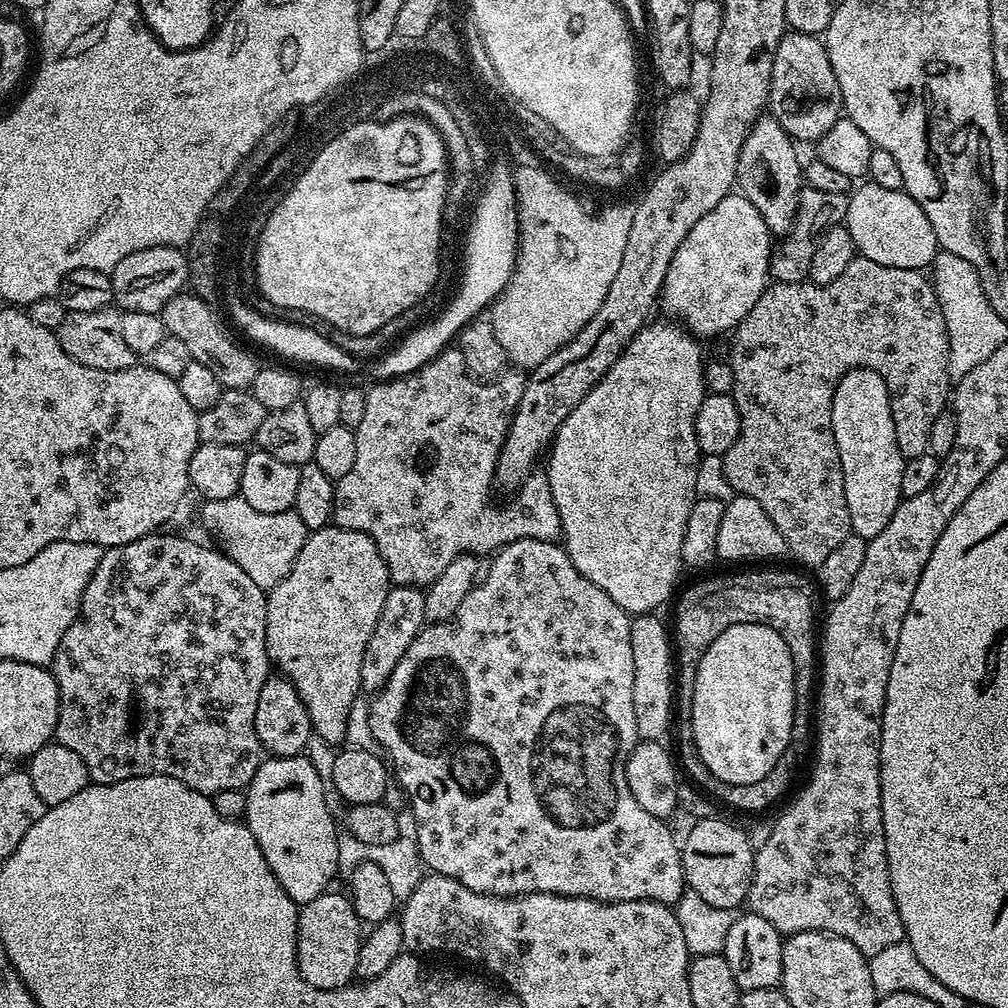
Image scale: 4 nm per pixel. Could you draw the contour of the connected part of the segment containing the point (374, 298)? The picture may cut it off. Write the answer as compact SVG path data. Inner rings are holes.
M399 116L396 119L379 121L368 119L363 124L350 126L340 137L334 138L330 143L325 145L312 161L291 181L290 187L285 191L276 204L276 208L269 213L268 218L264 221L264 228L260 231L260 237L256 241L255 248L255 283L258 285L258 292L261 297L270 302L274 302L278 306L286 306L294 310L306 310L310 314L318 314L318 318L322 318L326 322L330 322L339 328L342 332L349 332L355 336L365 336L374 330L378 330L378 326L386 326L386 322L390 322L390 318L394 318L398 314L415 309L416 303L431 290L436 284L436 279L440 276L440 231L444 228L444 203L448 200L448 180L450 181L450 157L448 150L444 146L444 140L440 137L440 131L433 124L428 123L423 116Z

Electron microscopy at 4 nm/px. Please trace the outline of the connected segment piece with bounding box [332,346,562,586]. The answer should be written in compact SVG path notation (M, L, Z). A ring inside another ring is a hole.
M449 346L444 351L438 353L428 364L423 364L421 368L415 368L410 374L405 376L396 376L392 380L381 380L373 383L367 389L368 397L366 398L366 411L362 417L362 422L354 430L356 441L358 442L358 454L346 478L335 481L336 493L334 494L334 510L332 511L332 519L335 527L345 528L346 530L354 530L355 532L366 532L368 537L374 542L374 546L378 546L378 554L382 554L382 558L388 567L388 575L393 585L409 584L411 586L427 586L434 583L438 578L438 574L442 574L442 570L446 570L446 566L450 566L450 562L454 562L454 558L459 556L467 556L469 554L484 558L484 555L495 554L500 549L505 548L507 544L512 544L516 540L550 540L553 542L561 539L560 531L560 515L554 506L554 498L550 490L550 482L548 481L548 473L544 470L533 470L529 472L520 485L516 496L509 502L505 508L499 508L492 501L492 488L496 484L496 463L500 458L500 451L504 446L504 439L508 434L508 426L512 422L512 413L515 412L518 402L522 398L522 390L526 379L525 373L520 370L505 371L499 378L488 382L481 382L474 376L468 375L468 370L464 366L464 359L460 353L459 347ZM406 502L410 502L410 518L404 526L404 522L400 522L400 526L396 526L398 518L396 518L396 510L404 510Z

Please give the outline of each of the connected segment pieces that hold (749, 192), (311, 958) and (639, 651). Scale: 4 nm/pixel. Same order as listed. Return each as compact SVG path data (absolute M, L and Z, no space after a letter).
M764 114L753 122L740 151L736 171L739 191L754 206L754 210L762 214L769 233L776 238L784 238L791 233L796 224L796 212L799 210L802 160L796 157L795 147L797 145L786 134L786 130L782 130L780 123L770 114Z
M335 890L323 892L318 898L299 905L296 914L296 966L299 976L308 988L321 988L327 992L339 990L353 983L356 976L358 950L362 939L362 921L356 916L351 899Z
M640 614L632 621L632 629L630 630L630 646L634 650L634 722L636 723L636 735L644 742L660 742L665 738L664 735L668 732L668 727L672 724L672 696L674 700L674 644L670 639L670 628L659 620L659 615L656 614Z

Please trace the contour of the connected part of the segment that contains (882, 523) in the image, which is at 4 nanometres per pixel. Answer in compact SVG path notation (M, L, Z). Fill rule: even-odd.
M856 368L840 379L832 399L832 433L836 439L836 452L840 456L840 473L844 476L846 510L850 514L852 532L870 541L882 534L890 518L894 518L894 510L902 499L902 470L906 459L900 450L898 420L894 415L888 383L877 372L869 368Z

